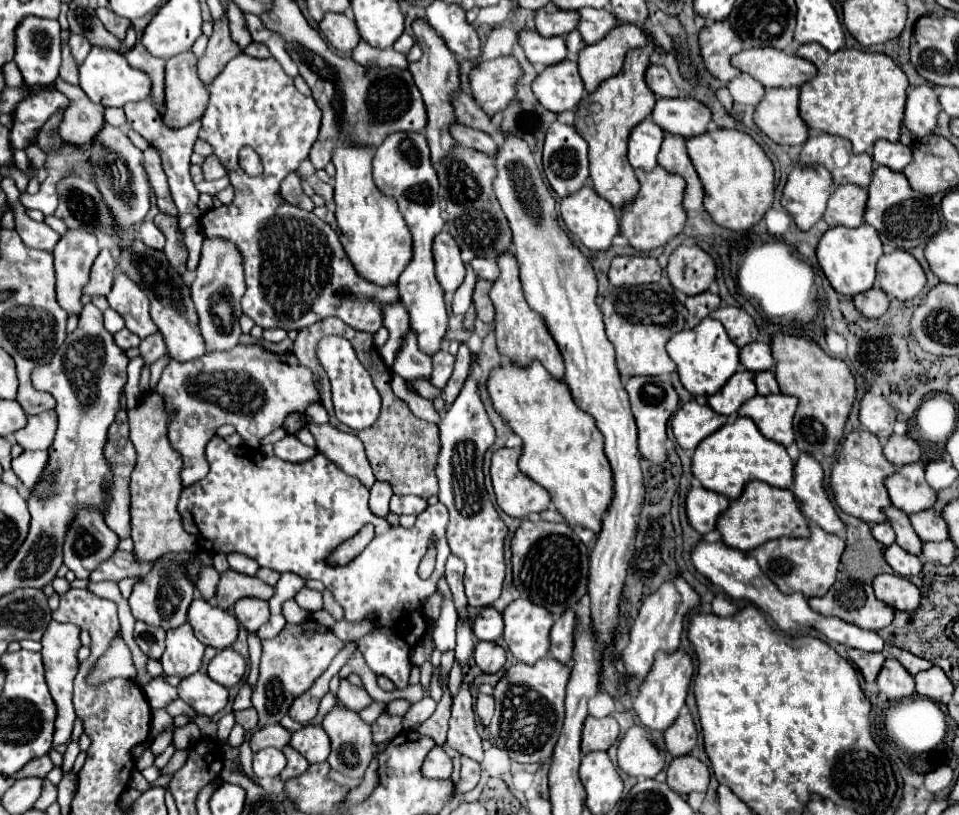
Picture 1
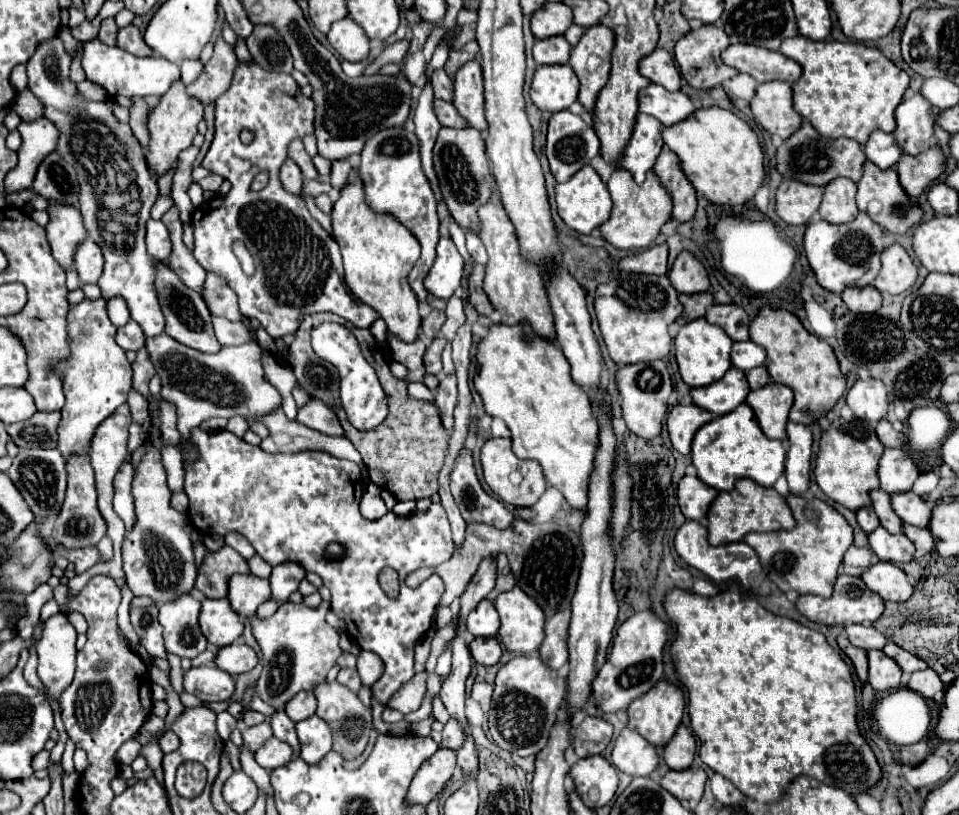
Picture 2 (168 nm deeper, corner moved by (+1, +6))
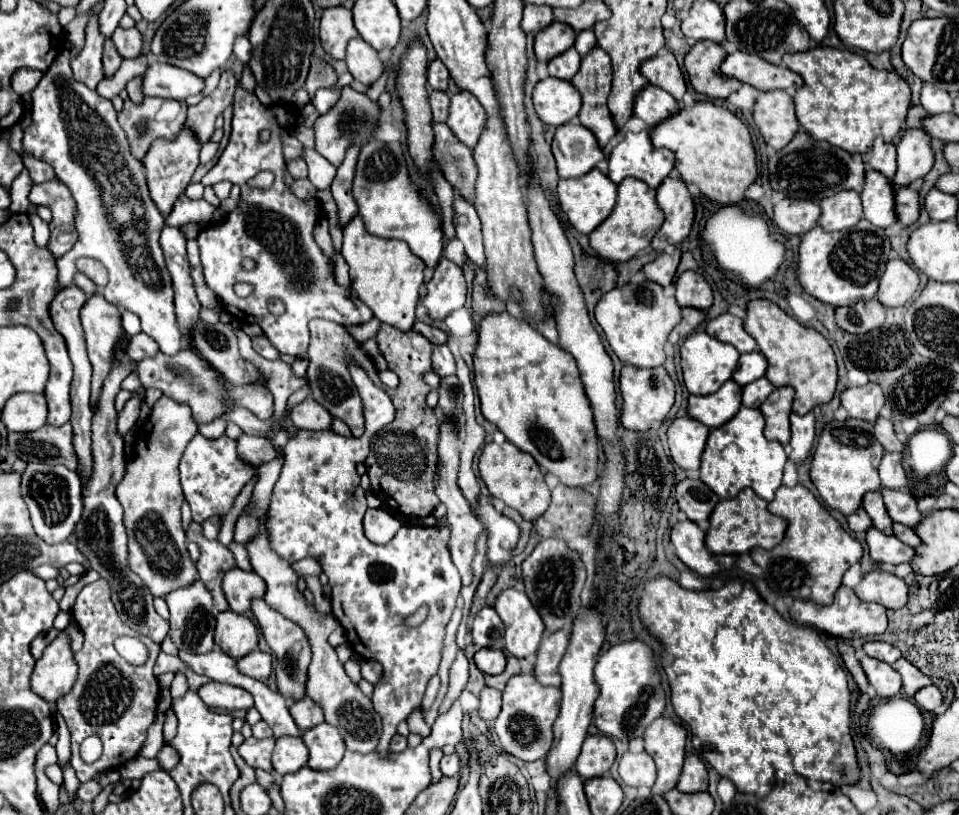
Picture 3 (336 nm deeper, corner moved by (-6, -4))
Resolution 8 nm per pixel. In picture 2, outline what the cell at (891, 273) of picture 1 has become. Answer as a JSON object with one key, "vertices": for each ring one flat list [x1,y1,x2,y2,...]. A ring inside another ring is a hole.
{"vertices":[[892,244,882,252,882,270,874,280,874,286,884,294,908,292,918,276,918,268,900,244]]}

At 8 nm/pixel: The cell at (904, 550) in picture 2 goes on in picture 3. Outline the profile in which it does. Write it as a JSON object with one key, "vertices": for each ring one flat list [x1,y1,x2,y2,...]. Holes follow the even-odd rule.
{"vertices":[[877,528,867,530,867,544,869,544,869,554,875,562,901,564,901,562,911,562,915,556,913,548,901,544,901,540,897,540,895,536,879,532]]}

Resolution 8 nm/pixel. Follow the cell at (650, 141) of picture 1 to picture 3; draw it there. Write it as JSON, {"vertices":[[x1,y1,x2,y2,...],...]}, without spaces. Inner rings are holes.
{"vertices":[[649,130,627,132,613,148,609,156,609,178,619,184,623,178,631,176,657,188,665,176,673,170,673,152,665,148,655,148,651,144]]}

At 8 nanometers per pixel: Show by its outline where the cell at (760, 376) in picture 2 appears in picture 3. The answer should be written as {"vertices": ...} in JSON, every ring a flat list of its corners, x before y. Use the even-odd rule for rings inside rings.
{"vertices":[[759,378,747,386,743,386,743,406,759,408,771,394,773,384,767,378]]}

